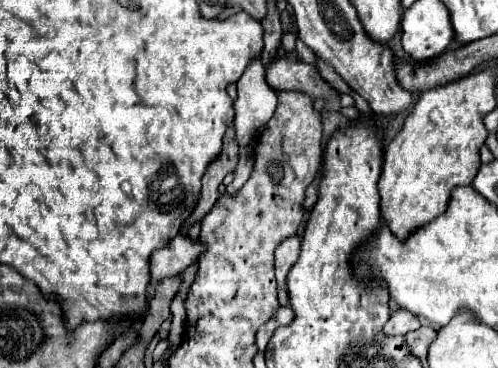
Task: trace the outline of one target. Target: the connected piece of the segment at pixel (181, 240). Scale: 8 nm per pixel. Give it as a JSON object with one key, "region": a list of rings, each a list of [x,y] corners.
{"region":[[[176,235],[176,239],[172,239],[166,247],[152,253],[152,279],[162,281],[164,277],[180,275],[186,267],[198,261],[202,251],[206,251],[202,243],[192,241],[188,235]]]}

